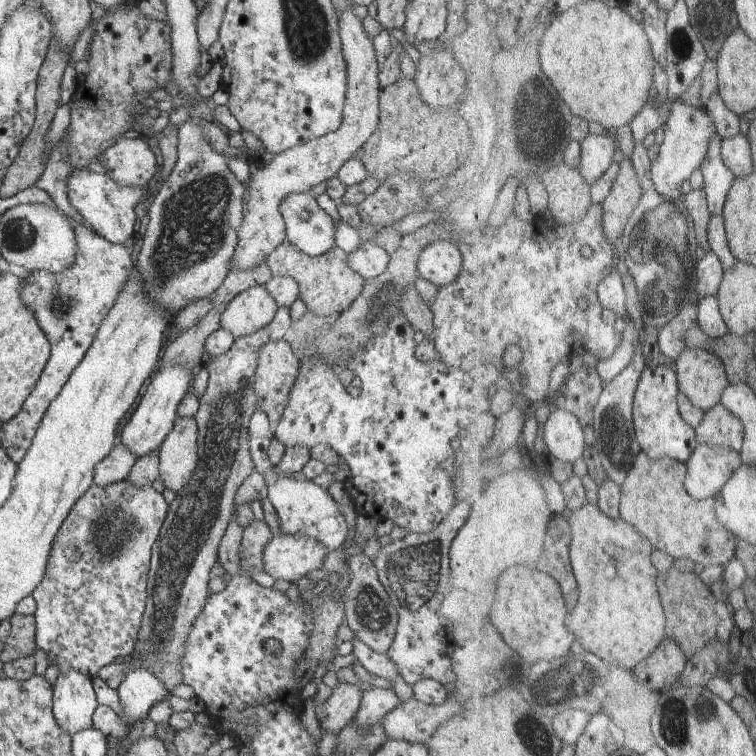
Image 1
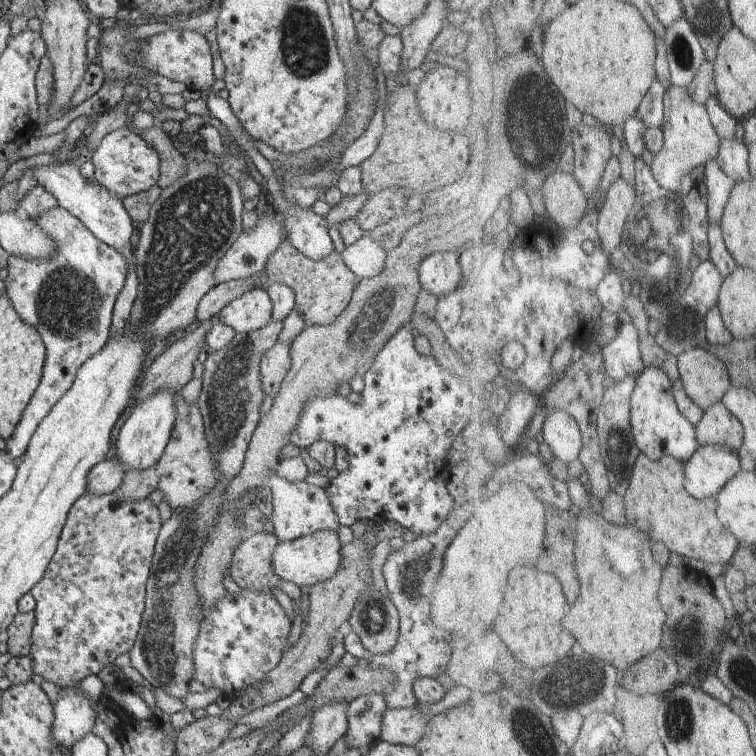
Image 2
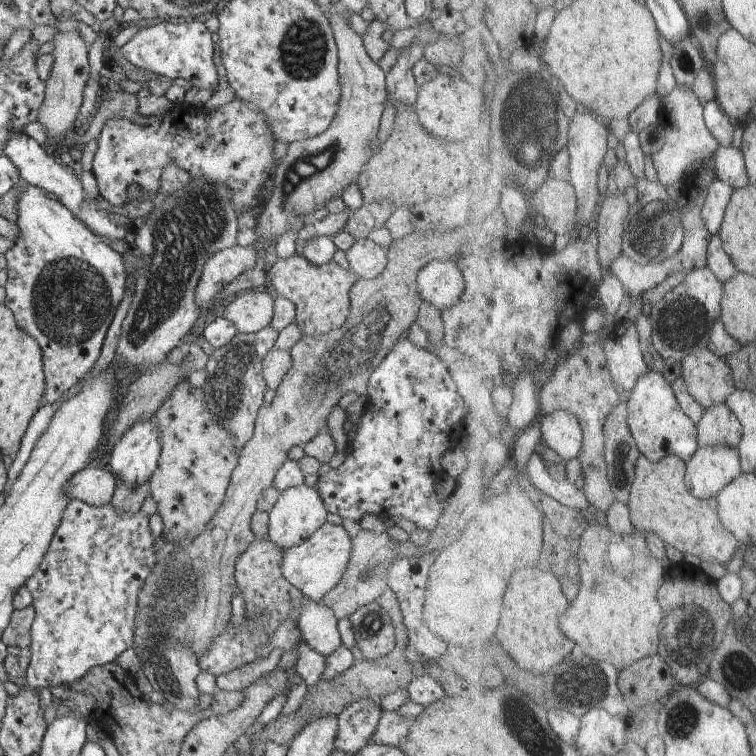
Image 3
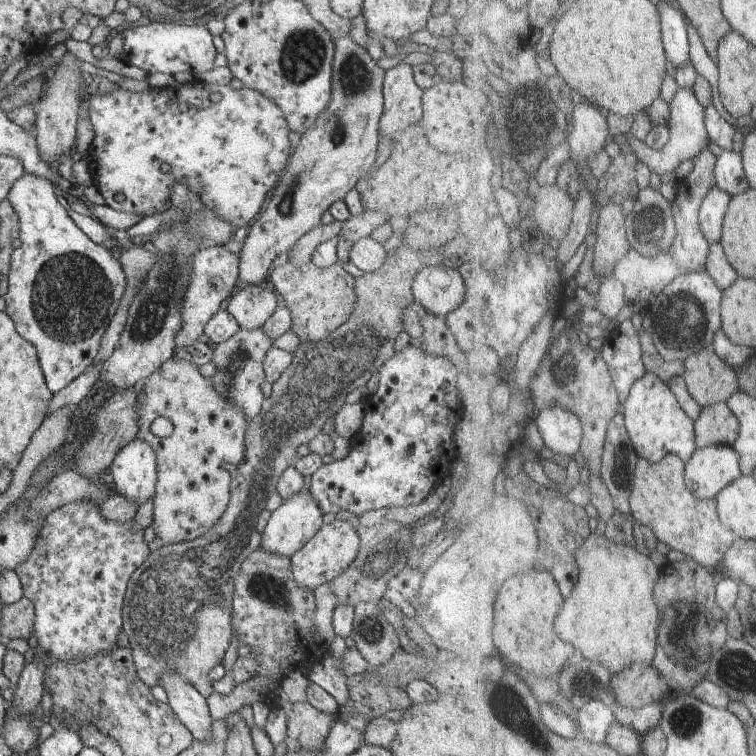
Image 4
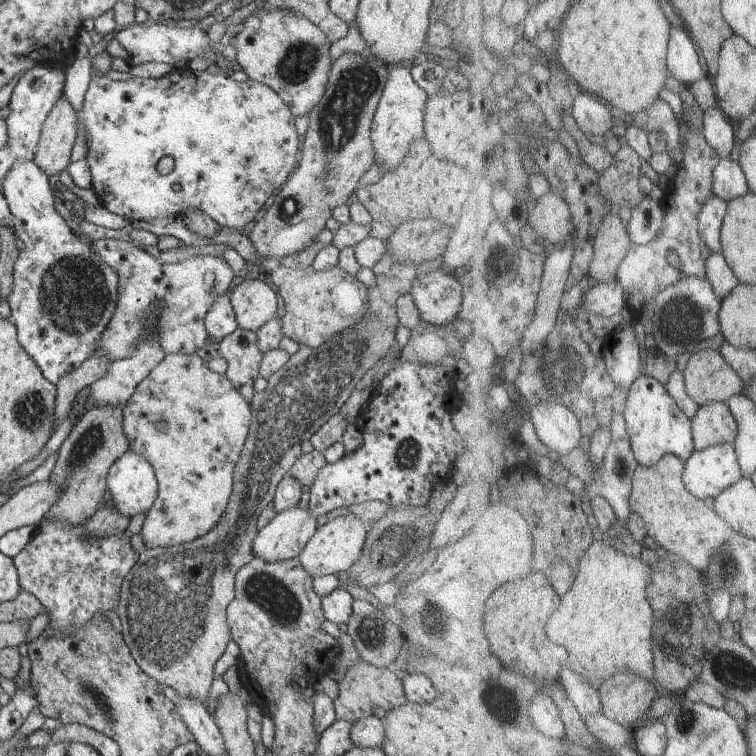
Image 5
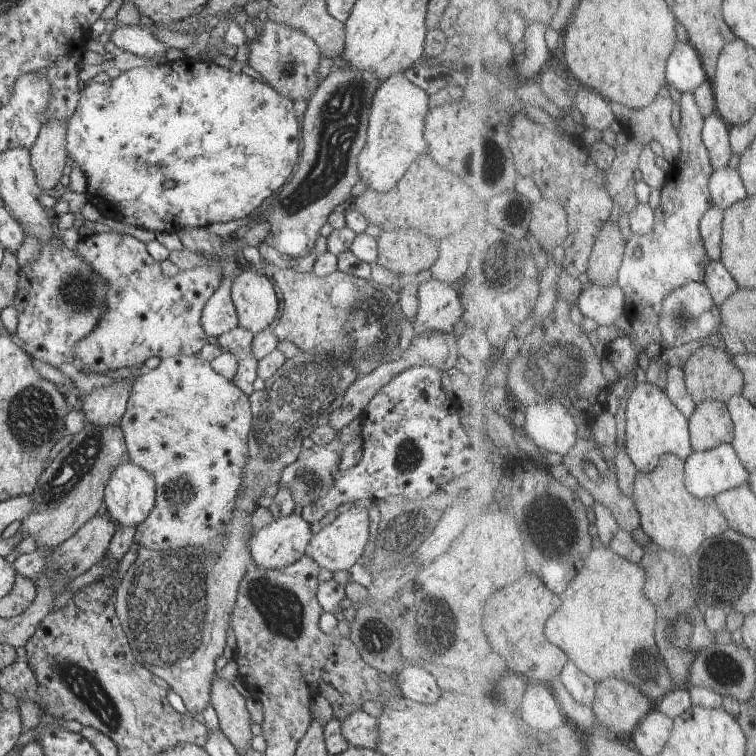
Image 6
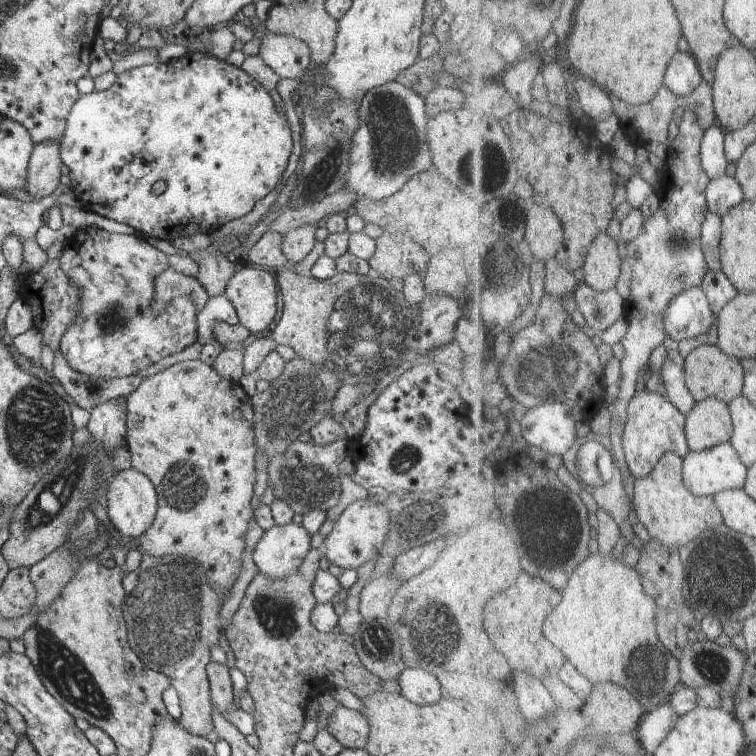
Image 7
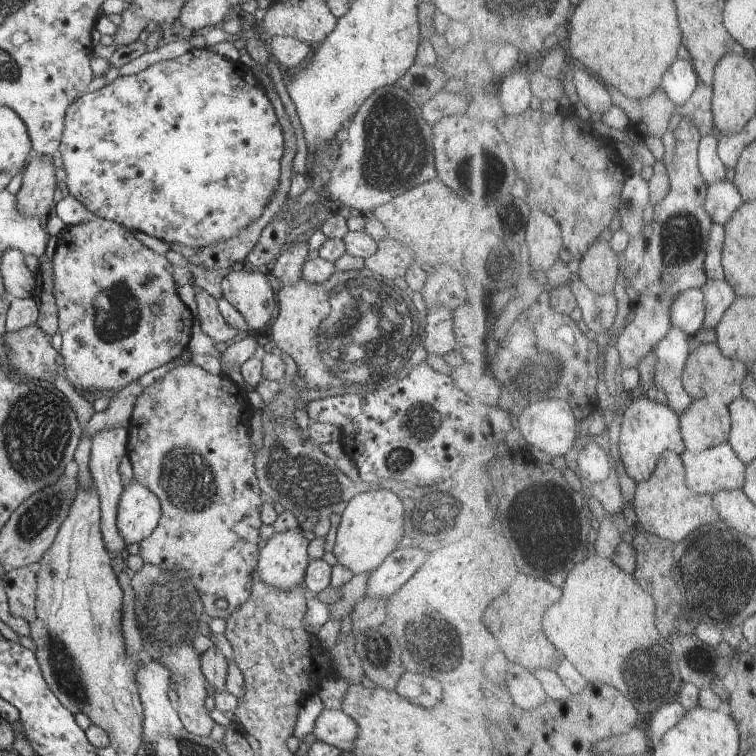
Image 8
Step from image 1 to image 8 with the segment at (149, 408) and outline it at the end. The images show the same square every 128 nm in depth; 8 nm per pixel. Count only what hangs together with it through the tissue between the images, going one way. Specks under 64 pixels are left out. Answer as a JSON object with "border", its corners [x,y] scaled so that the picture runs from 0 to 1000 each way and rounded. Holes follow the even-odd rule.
{"border":[[[180,635],[163,646],[156,664],[153,696],[167,721],[185,720],[209,696],[213,684],[212,661]]]}

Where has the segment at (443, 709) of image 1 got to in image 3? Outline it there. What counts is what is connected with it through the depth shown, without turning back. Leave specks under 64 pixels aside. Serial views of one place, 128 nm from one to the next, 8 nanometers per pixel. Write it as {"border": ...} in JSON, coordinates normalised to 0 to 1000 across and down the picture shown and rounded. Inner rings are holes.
{"border":[[[505,940],[489,983],[526,988],[532,979],[537,979],[545,951],[542,947],[530,947],[526,940]]]}

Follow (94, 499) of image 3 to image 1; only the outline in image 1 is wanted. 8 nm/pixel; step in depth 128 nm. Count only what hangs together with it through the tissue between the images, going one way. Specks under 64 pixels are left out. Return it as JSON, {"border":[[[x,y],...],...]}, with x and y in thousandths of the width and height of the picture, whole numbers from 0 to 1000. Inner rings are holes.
{"border":[[[163,586],[153,587],[146,599],[127,614],[123,640],[140,644],[160,636],[167,636],[175,619],[181,614],[177,602]]]}

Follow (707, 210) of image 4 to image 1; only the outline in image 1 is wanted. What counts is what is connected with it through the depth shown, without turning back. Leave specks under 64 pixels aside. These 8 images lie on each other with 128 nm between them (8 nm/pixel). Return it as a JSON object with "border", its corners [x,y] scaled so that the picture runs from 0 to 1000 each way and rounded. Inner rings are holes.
{"border":[[[950,177],[939,194],[939,204],[930,217],[929,226],[934,237],[933,249],[937,251],[939,275],[944,284],[958,284],[962,267],[978,233],[960,217],[956,190],[959,183]]]}

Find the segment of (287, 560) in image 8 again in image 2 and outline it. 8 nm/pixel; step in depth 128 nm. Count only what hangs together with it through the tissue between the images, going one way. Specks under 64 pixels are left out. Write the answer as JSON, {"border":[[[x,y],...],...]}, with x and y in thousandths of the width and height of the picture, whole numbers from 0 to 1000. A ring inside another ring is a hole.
{"border":[[[364,624],[354,630],[352,640],[360,649],[361,679],[357,684],[362,696],[362,706],[369,716],[386,717],[394,710],[415,706],[423,701],[447,701],[451,690],[442,677],[430,647],[405,636],[381,638]]]}

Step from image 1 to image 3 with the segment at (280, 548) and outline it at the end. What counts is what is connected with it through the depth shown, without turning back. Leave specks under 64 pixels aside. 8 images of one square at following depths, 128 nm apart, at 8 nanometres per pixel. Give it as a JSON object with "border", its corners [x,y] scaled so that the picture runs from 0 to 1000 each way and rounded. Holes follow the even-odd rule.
{"border":[[[429,692],[407,714],[376,729],[373,762],[405,790],[423,798],[429,787],[450,770],[463,741],[466,714],[452,694]]]}

